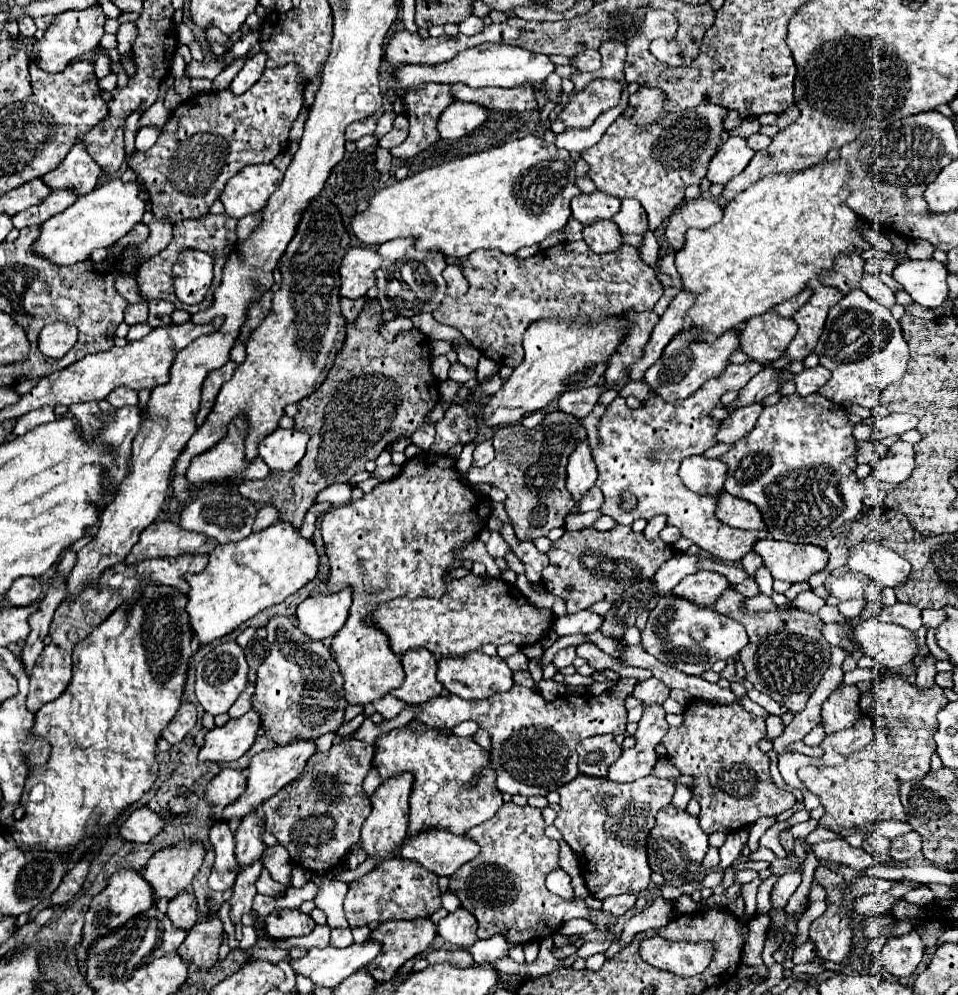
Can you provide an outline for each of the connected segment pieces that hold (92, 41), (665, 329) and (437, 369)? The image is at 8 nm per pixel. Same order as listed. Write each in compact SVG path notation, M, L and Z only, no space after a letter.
M95 3L93 7L83 9L83 11L65 11L61 15L57 15L51 21L51 25L47 27L41 41L37 41L37 45L35 45L39 67L49 73L57 73L57 71L65 69L71 61L79 59L81 55L85 55L89 51L97 51L99 41L103 37L103 25L105 25L105 13L99 3Z
M679 289L679 293L673 297L667 311L661 315L659 323L655 325L651 339L649 339L645 351L643 351L643 357L637 363L633 363L633 367L629 369L629 375L631 375L633 381L641 379L645 375L645 371L661 357L665 345L673 339L673 335L683 329L685 315L695 303L693 299L697 299L697 295L691 293L691 291L683 291L683 289Z
M439 355L431 361L431 373L439 379L439 381L445 381L447 379L447 373L449 373L449 361L445 355Z

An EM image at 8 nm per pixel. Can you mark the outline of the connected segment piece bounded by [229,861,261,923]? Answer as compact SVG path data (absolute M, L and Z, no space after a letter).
M259 861L241 867L241 871L237 875L237 881L235 881L235 887L233 887L233 897L229 899L229 903L231 903L231 921L233 923L239 923L241 921L243 899L245 901L253 901L253 897L257 895L255 881L259 877L259 871L261 871Z

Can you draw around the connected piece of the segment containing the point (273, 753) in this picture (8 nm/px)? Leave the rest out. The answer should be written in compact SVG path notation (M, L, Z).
M297 739L297 741L291 741L291 743L287 743L287 745L275 745L273 749L267 749L267 751L257 753L257 755L251 759L249 769L247 769L247 789L245 789L245 793L243 793L237 801L233 801L231 805L227 805L227 807L221 811L221 815L217 813L215 817L221 819L221 821L231 821L231 819L235 819L235 817L241 819L245 813L253 811L253 809L255 809L257 805L261 805L265 799L269 799L271 795L275 795L281 787L285 787L287 783L295 781L295 779L301 775L301 771L305 769L307 759L309 759L315 751L317 751L317 747L315 747L315 741L313 741L313 739L307 739L307 741Z

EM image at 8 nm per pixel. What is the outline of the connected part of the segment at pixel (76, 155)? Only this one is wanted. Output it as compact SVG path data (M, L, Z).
M77 141L69 151L69 155L63 159L63 163L59 163L59 167L43 175L43 179L45 183L49 183L53 191L73 187L79 195L83 195L87 191L93 191L93 187L97 187L99 175L101 167L87 151L87 145Z

